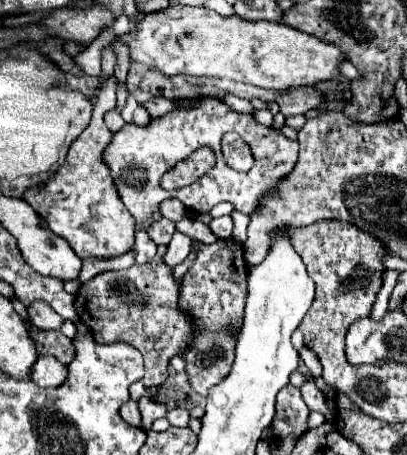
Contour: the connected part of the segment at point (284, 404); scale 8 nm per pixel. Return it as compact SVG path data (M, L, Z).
M286 385L276 397L276 415L274 415L274 439L284 439L286 435L300 435L306 429L308 407L300 395L300 389Z

